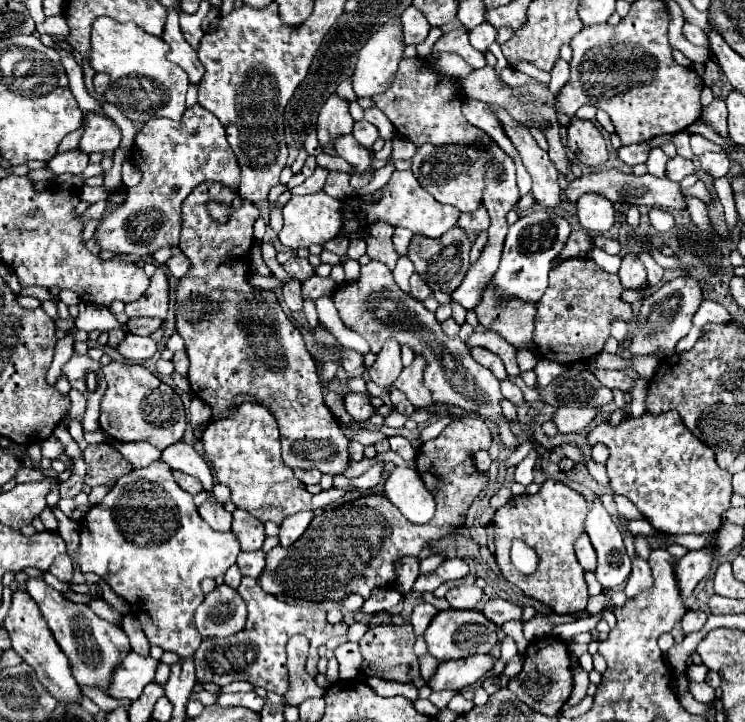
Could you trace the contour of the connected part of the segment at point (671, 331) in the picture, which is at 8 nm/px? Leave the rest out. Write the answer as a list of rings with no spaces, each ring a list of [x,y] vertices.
[[[678,276],[668,284],[660,286],[654,294],[642,300],[640,314],[636,316],[638,328],[630,332],[630,348],[632,354],[654,354],[654,350],[666,350],[666,354],[674,354],[674,346],[680,338],[688,334],[692,328],[692,316],[696,314],[702,302],[700,282],[692,276]]]

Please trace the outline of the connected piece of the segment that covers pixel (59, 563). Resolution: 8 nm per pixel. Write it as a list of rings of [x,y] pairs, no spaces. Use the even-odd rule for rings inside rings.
[[[58,556],[58,558],[54,558],[54,562],[52,562],[52,566],[48,568],[50,570],[50,574],[54,574],[58,580],[62,580],[62,582],[72,582],[72,578],[74,578],[74,568],[72,568],[72,560],[70,560],[70,556]]]

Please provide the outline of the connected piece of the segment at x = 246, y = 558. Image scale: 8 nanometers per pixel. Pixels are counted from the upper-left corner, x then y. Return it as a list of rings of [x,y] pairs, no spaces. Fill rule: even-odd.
[[[240,552],[238,560],[236,560],[240,574],[242,576],[250,576],[250,578],[260,578],[262,570],[264,570],[264,552]]]

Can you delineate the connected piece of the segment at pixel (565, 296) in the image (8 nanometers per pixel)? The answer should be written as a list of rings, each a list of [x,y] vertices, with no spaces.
[[[570,258],[554,266],[536,312],[534,342],[540,346],[542,358],[574,364],[600,354],[604,342],[610,338],[612,322],[622,320],[630,324],[634,318],[632,306],[620,298],[622,290],[618,274],[608,274],[590,258]]]

